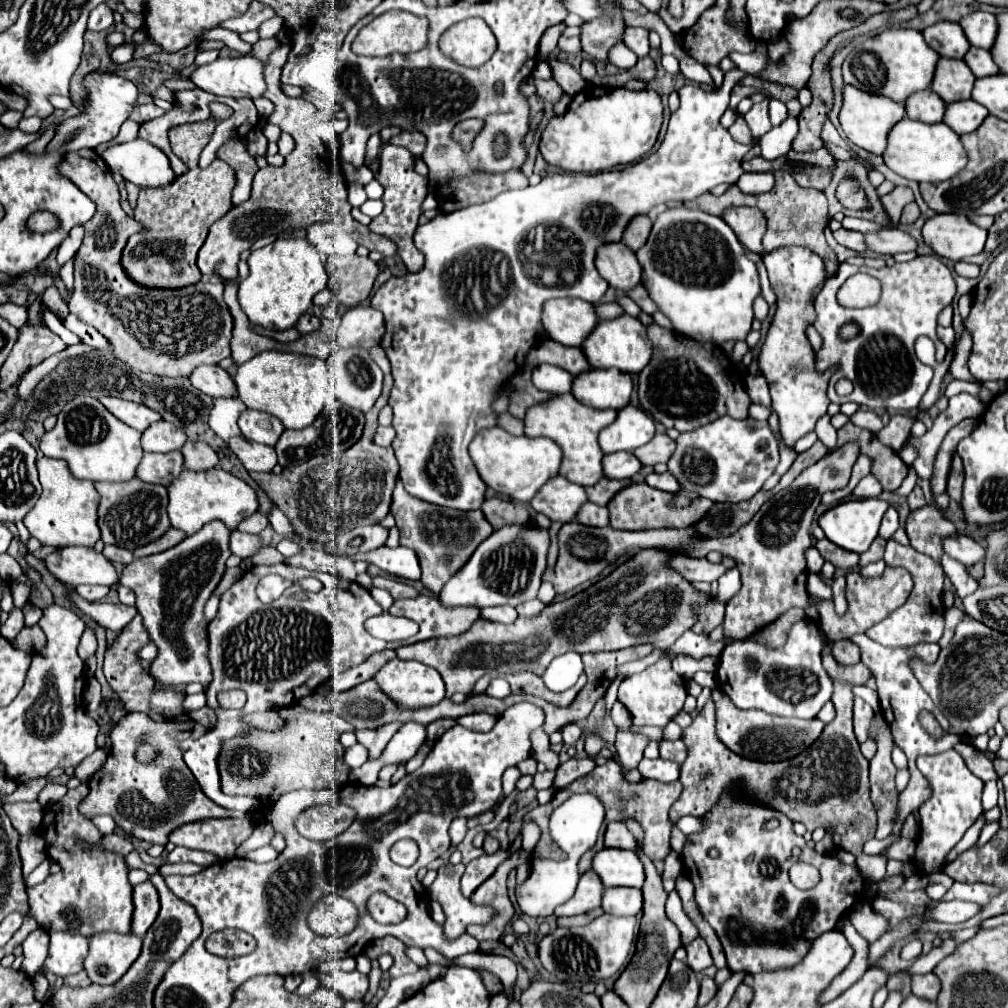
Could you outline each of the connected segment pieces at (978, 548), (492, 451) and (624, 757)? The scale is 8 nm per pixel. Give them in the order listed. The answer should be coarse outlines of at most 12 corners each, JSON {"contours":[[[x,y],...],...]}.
{"contours":[[[949,535],[941,545],[949,557],[973,565],[985,547],[967,535]],[[481,429],[469,455],[487,487],[515,501],[559,473],[545,437]],[[623,731],[615,747],[623,775],[643,759],[649,737]]]}

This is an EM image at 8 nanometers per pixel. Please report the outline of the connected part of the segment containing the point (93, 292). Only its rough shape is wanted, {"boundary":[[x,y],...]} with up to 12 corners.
{"boundary":[[95,151],[59,173],[97,203],[69,311],[137,371],[229,357],[223,283],[149,291],[119,265],[143,227]]}

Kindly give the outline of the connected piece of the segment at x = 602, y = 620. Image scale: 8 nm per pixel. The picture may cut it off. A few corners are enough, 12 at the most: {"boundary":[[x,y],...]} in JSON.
{"boundary":[[641,549],[515,623],[395,649],[453,693],[567,651],[667,647],[707,601]]}

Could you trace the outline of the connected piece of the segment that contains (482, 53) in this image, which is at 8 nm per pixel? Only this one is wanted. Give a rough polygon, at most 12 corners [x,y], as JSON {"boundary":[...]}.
{"boundary":[[477,17],[455,23],[441,51],[481,67],[495,49],[493,31]]}

